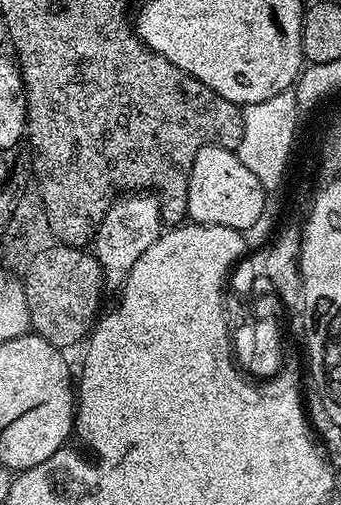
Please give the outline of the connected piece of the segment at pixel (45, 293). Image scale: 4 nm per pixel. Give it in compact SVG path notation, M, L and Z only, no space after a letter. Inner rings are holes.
M55 246L30 256L26 265L22 280L31 311L31 329L49 344L62 349L82 342L95 325L97 301L105 282L97 259Z

